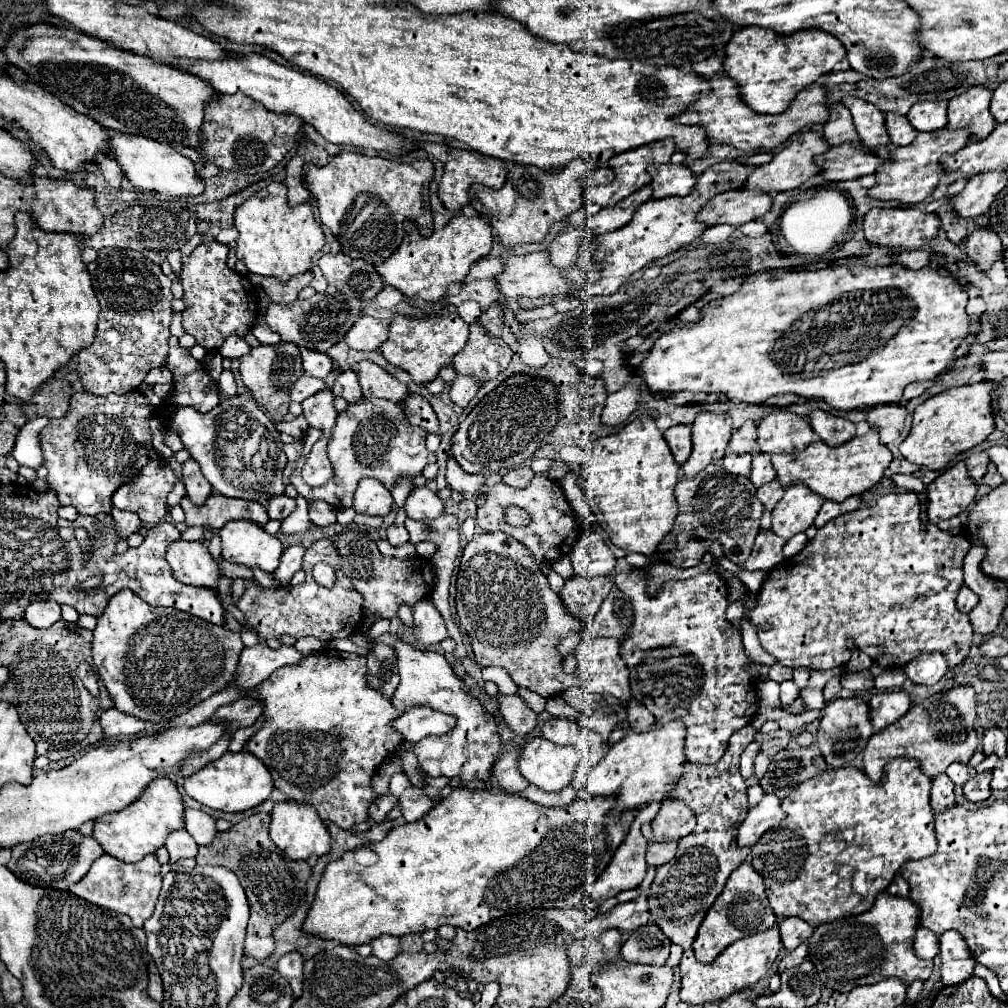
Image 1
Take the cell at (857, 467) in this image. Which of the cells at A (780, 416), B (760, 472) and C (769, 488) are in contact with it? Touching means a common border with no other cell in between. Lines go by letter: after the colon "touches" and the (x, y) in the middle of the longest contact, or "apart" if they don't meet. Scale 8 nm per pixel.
A: touches (795, 452)
B: touches (774, 466)
C: touches (780, 482)

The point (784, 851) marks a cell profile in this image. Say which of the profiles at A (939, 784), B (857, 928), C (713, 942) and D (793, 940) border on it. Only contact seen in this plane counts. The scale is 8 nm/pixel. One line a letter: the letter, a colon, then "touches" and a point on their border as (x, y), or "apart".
A: touches (930, 796)
B: touches (852, 914)
C: touches (765, 889)
D: touches (800, 918)

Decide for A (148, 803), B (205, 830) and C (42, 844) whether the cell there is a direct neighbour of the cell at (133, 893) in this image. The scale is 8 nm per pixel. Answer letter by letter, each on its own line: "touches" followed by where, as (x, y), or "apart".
A: touches (124, 860)
B: apart
C: touches (86, 873)

